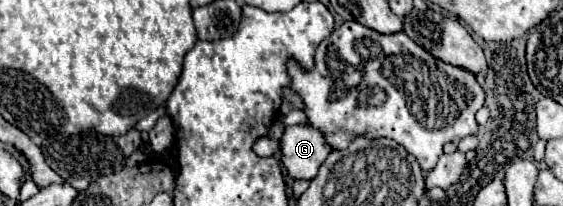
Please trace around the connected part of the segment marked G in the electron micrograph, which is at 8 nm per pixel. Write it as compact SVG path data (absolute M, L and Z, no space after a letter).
M309 125L287 127L281 137L281 163L293 179L313 179L331 151L321 131Z

